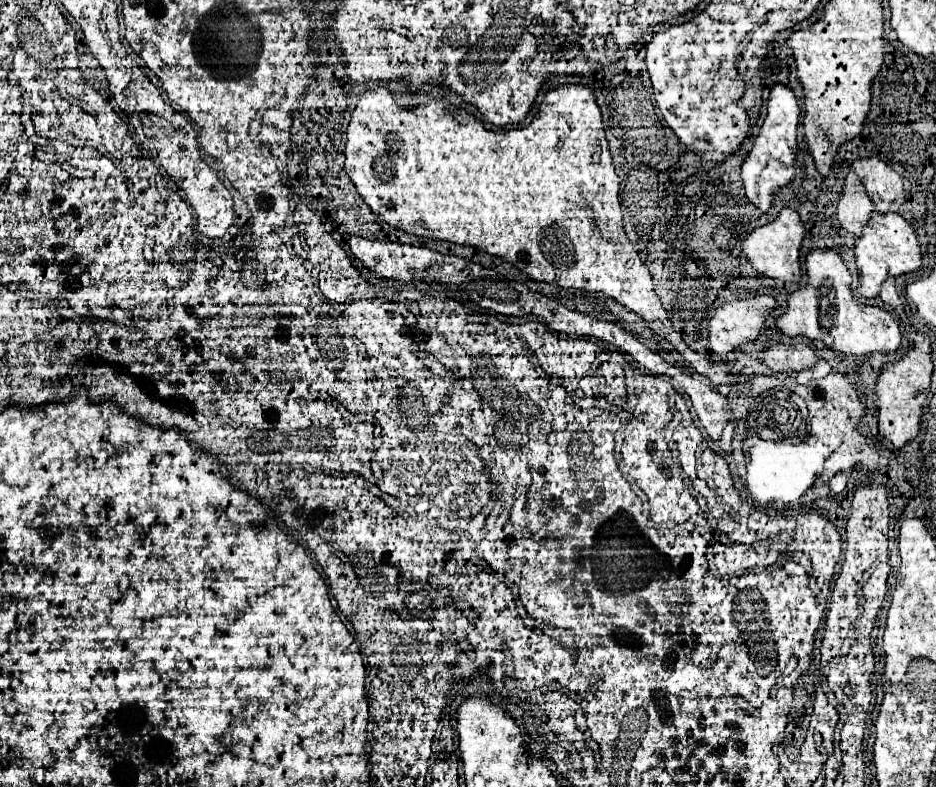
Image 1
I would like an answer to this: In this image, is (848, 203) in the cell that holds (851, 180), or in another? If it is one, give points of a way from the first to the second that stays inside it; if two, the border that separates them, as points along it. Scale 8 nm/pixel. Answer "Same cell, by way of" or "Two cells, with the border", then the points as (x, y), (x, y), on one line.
Same cell, by way of (849, 192)

